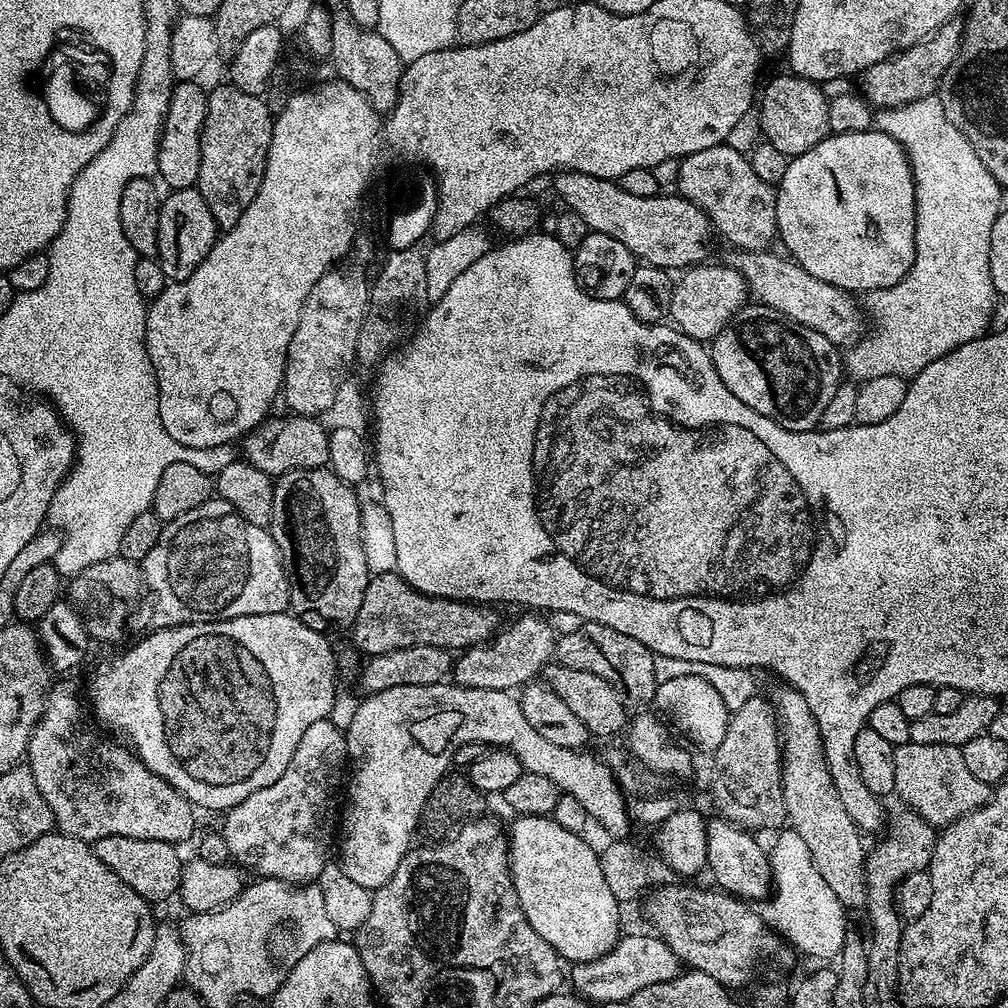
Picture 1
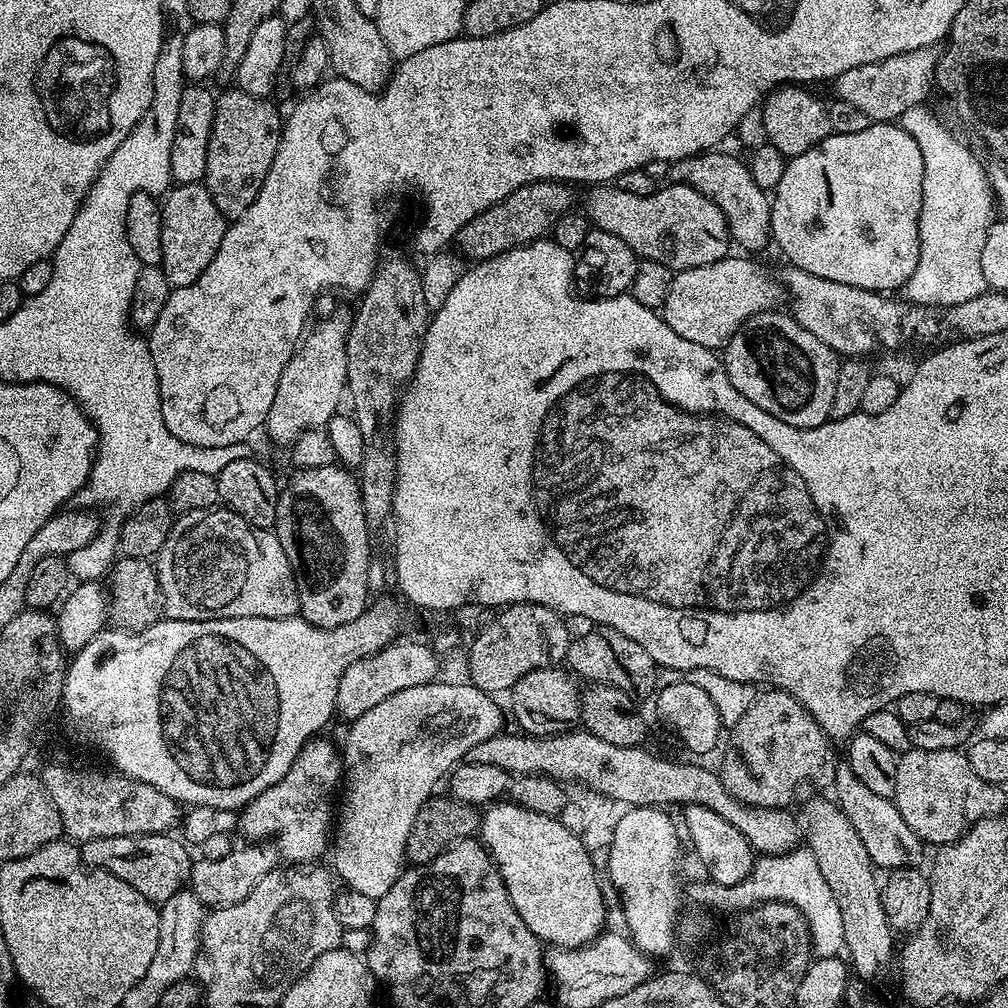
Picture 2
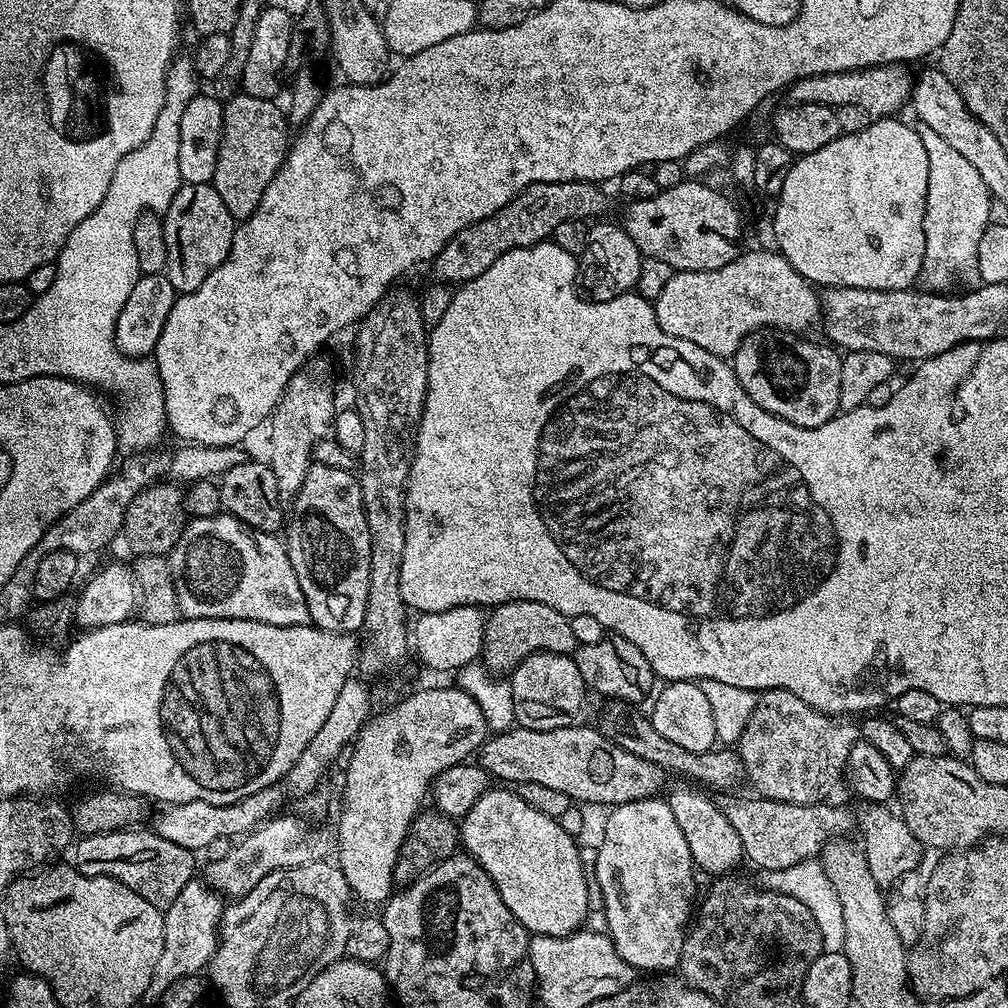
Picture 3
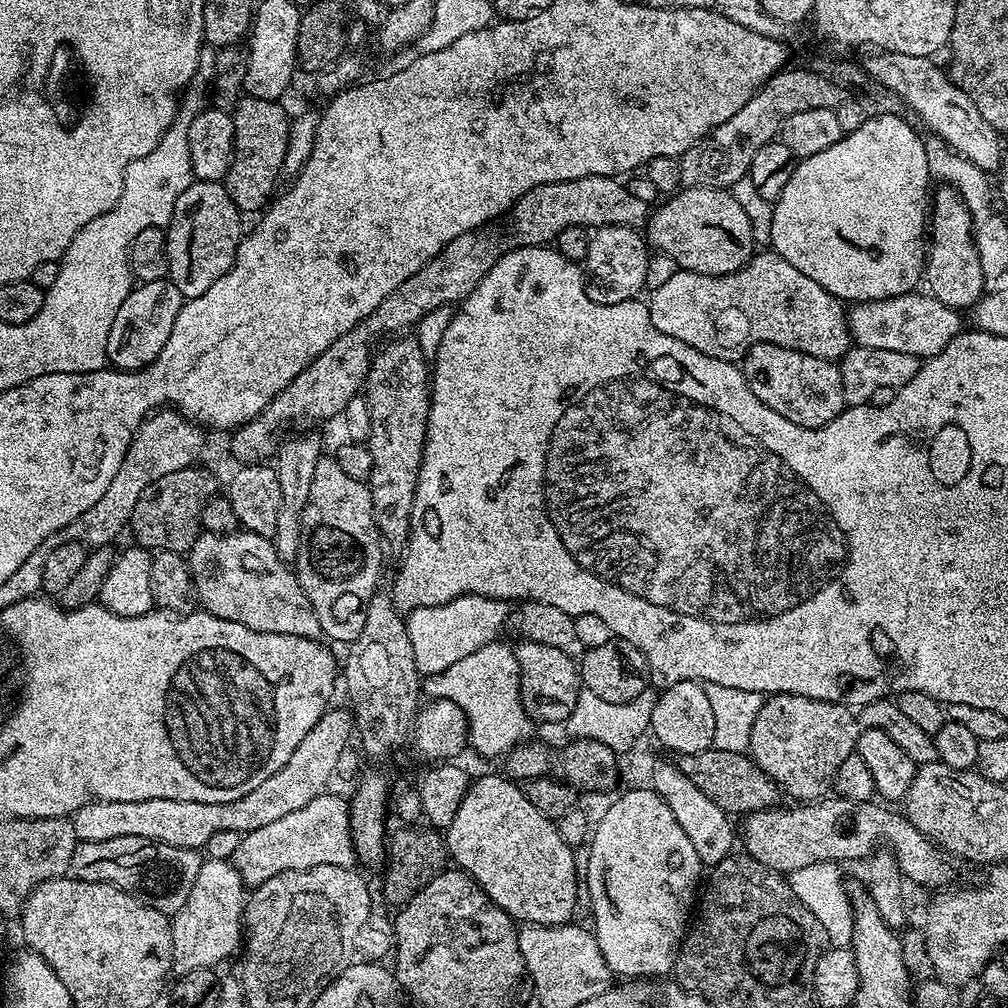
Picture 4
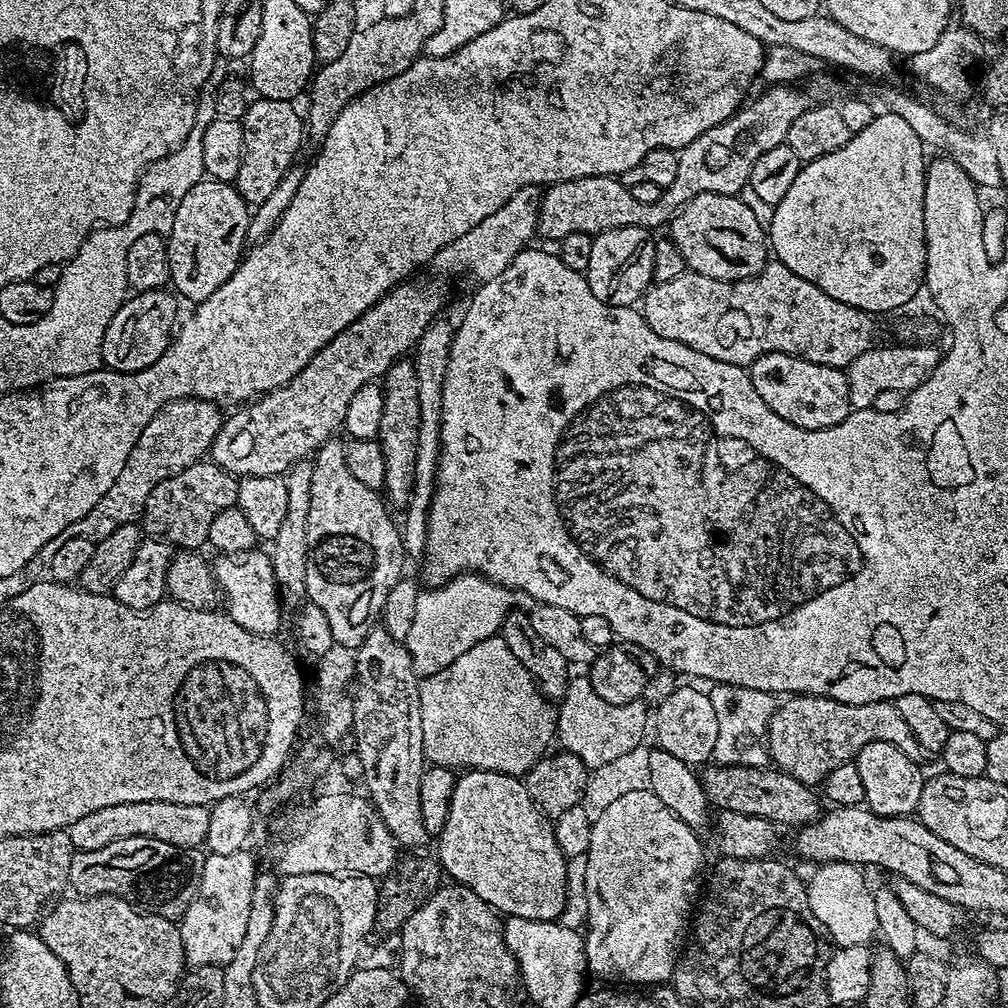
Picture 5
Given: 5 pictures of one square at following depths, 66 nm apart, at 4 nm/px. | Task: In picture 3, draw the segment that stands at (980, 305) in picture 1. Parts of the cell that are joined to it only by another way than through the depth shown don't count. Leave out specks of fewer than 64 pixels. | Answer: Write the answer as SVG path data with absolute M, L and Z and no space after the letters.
M921 127L919 134L922 146L926 146L926 158L930 158L930 182L924 215L926 254L922 280L923 283L928 283L925 285L932 290L951 289L948 287L956 279L968 286L977 279L976 255L982 234L993 219L994 199L978 171L974 170L974 167L970 166L941 135L926 127Z

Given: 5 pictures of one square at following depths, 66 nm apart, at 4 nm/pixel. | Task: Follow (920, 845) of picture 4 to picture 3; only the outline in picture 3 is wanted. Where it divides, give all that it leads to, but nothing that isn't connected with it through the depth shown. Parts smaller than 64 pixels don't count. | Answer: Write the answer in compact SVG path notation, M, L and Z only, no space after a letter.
M740 794L721 795L724 797L719 797L719 806L742 842L747 863L757 864L764 872L785 870L800 862L815 860L828 841L847 837L848 831L854 828L854 812L839 808L833 802L791 804L736 795Z

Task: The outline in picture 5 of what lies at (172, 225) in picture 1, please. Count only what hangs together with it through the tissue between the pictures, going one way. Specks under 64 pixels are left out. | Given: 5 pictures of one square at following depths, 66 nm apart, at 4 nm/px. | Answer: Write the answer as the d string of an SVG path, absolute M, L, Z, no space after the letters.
M211 178L200 180L198 186L178 202L178 214L174 214L174 226L166 239L171 287L181 297L184 295L191 302L205 300L222 286L222 282L232 277L248 244L249 215L250 206L238 194L235 183L227 184Z

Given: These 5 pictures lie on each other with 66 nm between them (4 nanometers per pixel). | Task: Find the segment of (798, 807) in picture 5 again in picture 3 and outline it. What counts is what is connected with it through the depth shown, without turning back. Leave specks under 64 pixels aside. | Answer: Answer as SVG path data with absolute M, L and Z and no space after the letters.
M612 702L608 709L604 712L604 724L602 723L602 731L618 746L622 746L622 750L626 750L630 754L640 756L646 762L650 762L654 766L658 766L666 774L672 772L676 778L685 778L687 781L695 782L697 785L709 784L712 788L724 788L720 790L736 790L736 788L745 779L744 763L740 760L739 751L733 750L728 746L713 747L710 752L695 752L694 750L685 750L683 746L677 746L674 742L670 742L664 735L658 734L658 730L654 730L651 719L643 711L628 713L623 703Z

